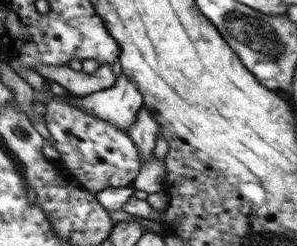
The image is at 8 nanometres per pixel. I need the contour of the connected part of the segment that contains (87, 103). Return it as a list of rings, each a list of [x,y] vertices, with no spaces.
[[[122,72],[116,76],[114,87],[95,92],[88,96],[74,97],[76,106],[115,125],[118,129],[129,131],[136,121],[137,113],[144,106],[142,94],[137,84]]]

